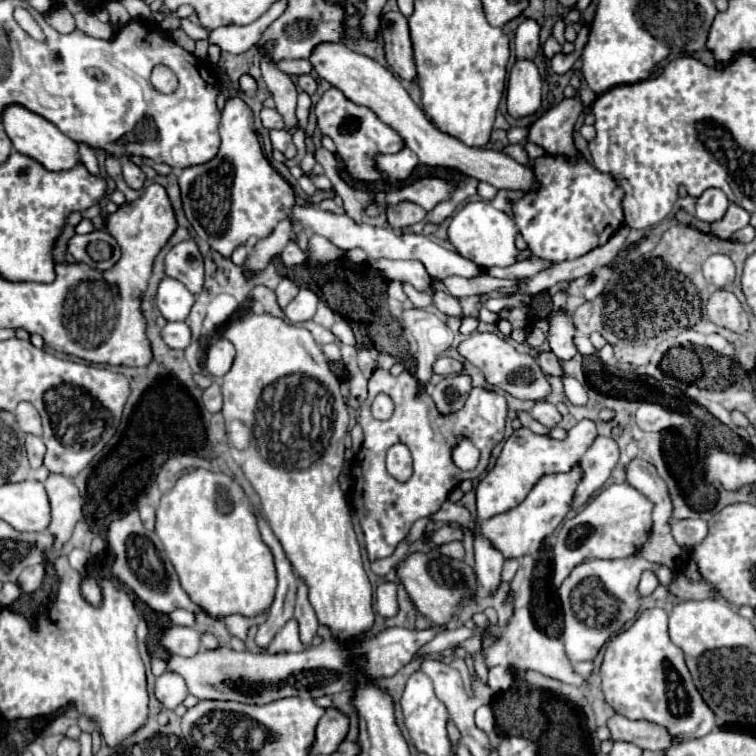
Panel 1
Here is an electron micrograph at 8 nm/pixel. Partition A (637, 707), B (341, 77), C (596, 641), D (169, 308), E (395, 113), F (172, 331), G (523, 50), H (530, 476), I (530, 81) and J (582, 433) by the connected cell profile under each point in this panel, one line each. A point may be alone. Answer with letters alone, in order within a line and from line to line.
A
B E
C
D
F
G
H J
I

